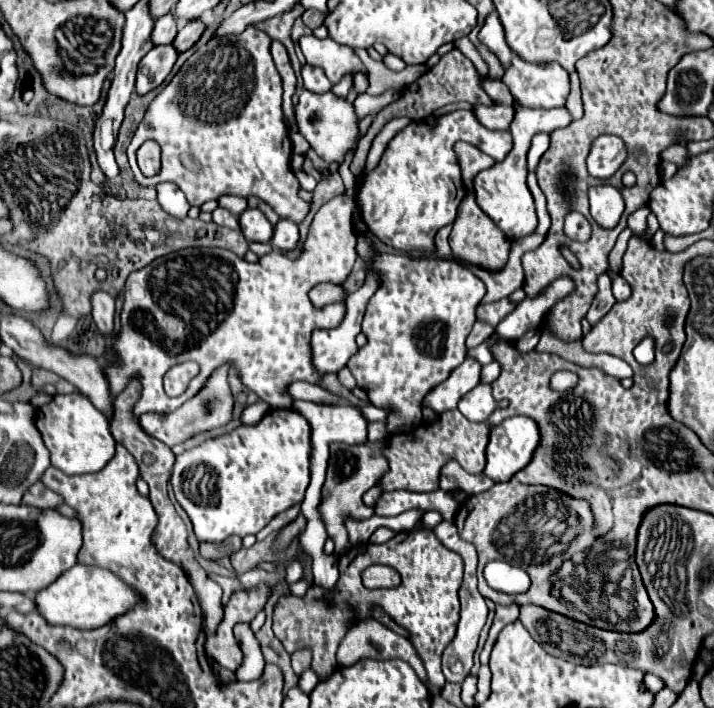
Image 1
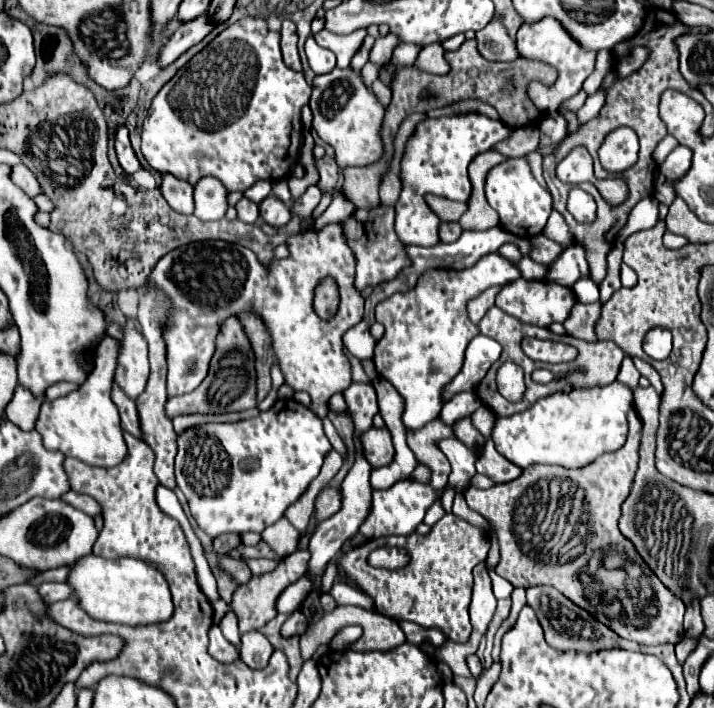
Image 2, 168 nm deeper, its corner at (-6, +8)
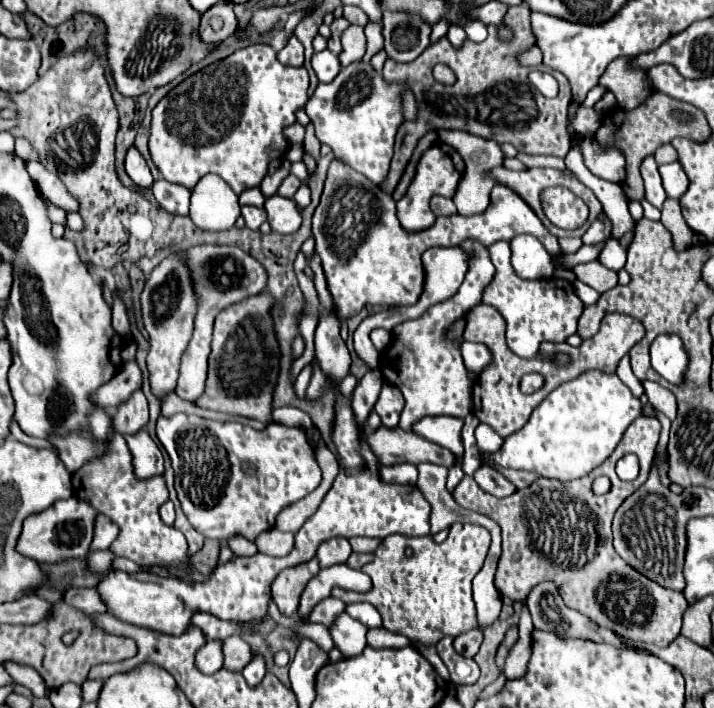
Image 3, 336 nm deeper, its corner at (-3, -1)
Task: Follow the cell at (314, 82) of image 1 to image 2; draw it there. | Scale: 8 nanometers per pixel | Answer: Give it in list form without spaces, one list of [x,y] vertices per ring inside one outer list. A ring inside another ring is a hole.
[[[311,35],[305,41],[305,53],[309,59],[309,67],[315,71],[315,75],[325,75],[335,69],[335,55],[329,49],[319,47]]]

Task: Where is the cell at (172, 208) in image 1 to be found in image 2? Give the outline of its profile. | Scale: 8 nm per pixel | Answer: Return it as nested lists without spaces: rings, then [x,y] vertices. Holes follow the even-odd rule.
[[[163,175],[163,183],[161,183],[161,193],[165,197],[165,201],[183,215],[191,215],[193,213],[193,185],[175,177],[175,175]]]

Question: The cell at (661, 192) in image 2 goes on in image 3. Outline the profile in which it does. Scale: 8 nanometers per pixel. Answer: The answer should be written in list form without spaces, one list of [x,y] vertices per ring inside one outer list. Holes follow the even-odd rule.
[[[678,162],[660,166],[660,176],[662,176],[662,186],[668,198],[680,198],[689,186],[689,180]]]

